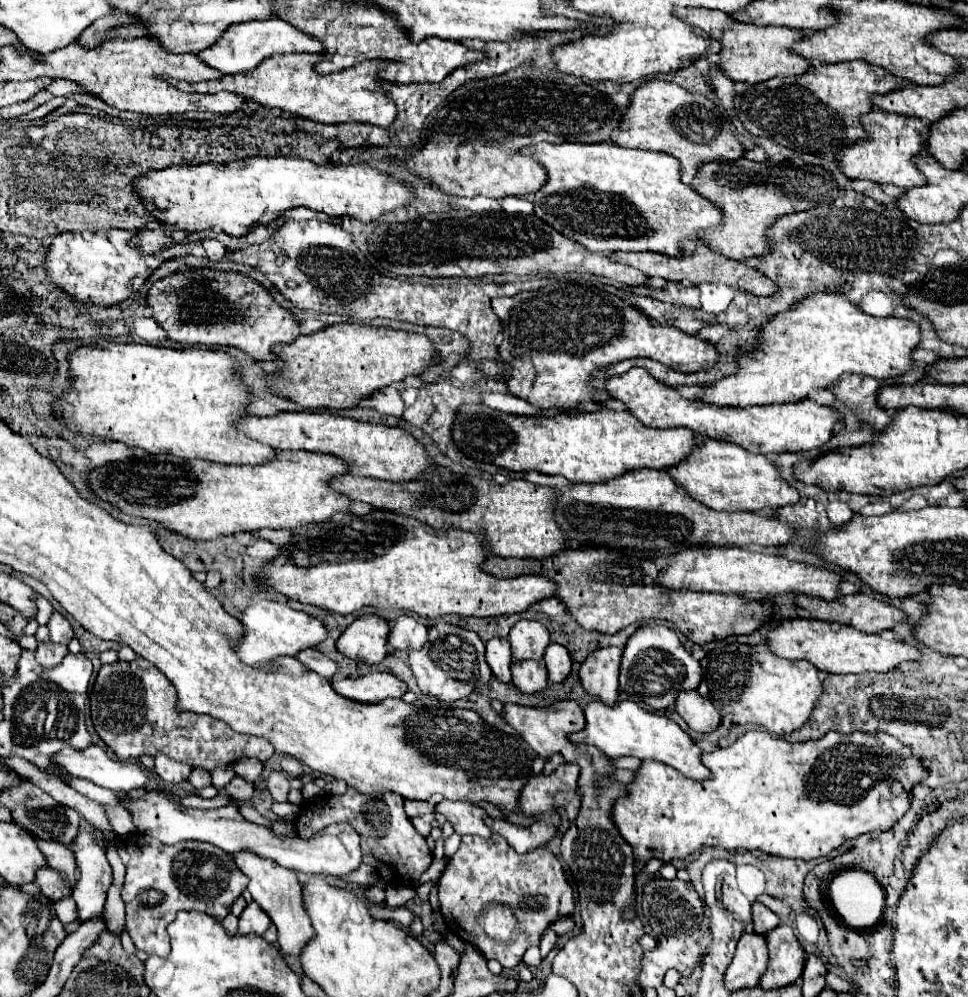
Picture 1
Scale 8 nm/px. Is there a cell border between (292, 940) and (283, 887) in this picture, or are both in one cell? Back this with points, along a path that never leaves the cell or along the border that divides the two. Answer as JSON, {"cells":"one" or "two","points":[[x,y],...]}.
{"cells":"one","points":[[286,914]]}

